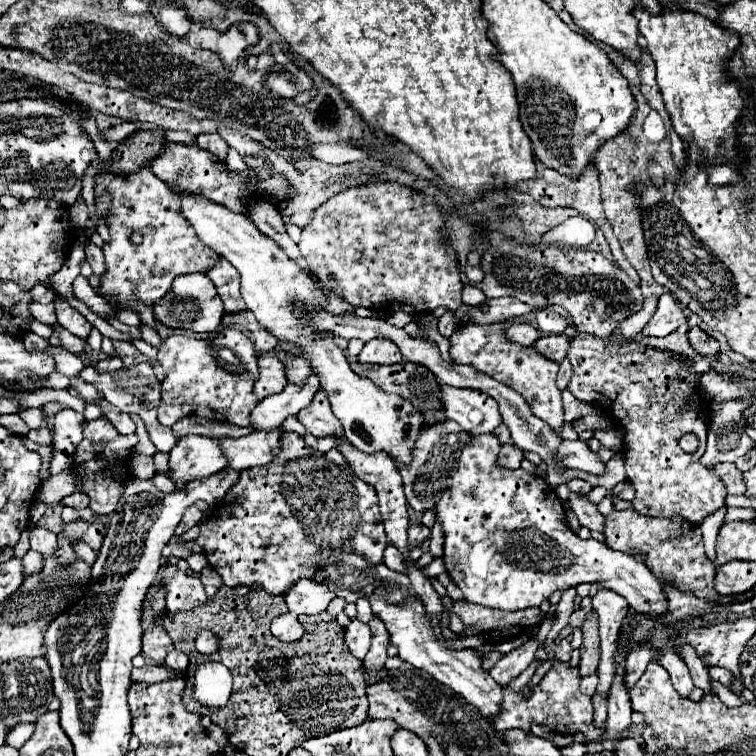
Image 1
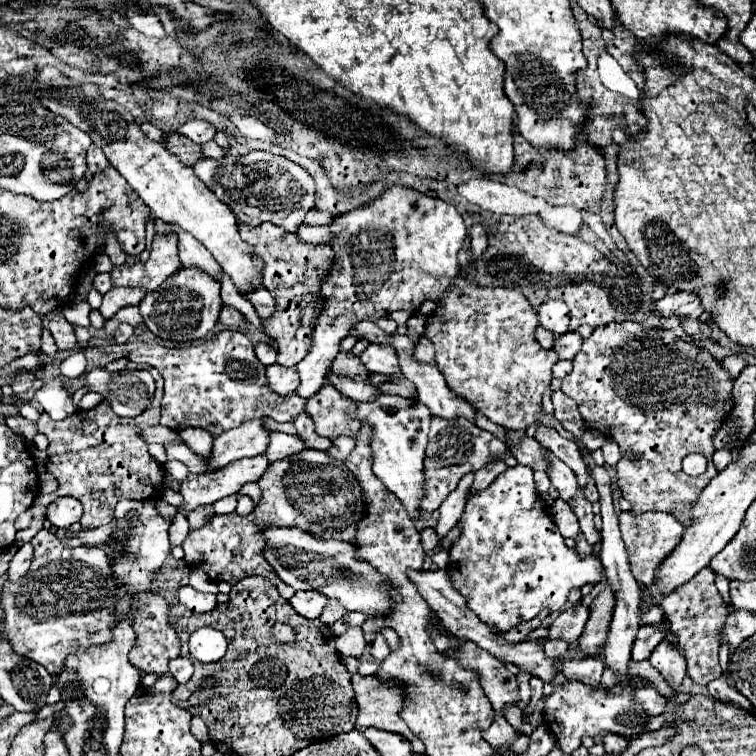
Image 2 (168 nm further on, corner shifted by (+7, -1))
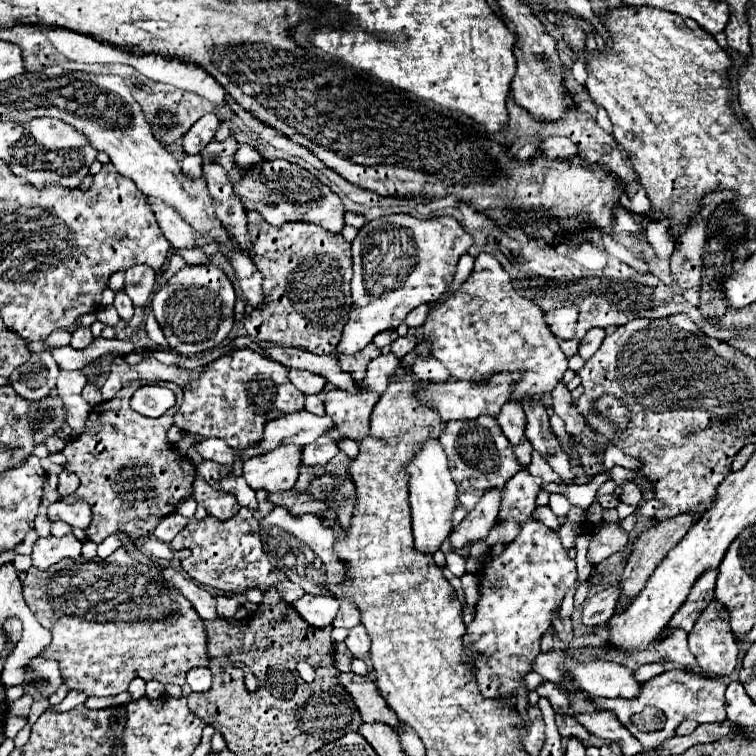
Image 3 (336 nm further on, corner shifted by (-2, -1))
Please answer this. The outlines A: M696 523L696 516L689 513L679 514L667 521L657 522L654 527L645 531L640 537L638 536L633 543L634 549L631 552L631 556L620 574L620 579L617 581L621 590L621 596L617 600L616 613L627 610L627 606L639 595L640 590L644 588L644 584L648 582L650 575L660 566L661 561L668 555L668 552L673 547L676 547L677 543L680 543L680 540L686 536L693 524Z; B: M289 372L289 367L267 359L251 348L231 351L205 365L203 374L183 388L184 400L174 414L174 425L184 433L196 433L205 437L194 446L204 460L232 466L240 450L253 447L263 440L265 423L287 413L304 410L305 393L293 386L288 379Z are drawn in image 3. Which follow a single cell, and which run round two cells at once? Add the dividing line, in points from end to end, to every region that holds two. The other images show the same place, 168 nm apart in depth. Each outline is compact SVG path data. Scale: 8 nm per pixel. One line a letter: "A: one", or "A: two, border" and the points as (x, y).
A: one
B: two, border (205, 438), (215, 437), (224, 439), (231, 446), (239, 450)

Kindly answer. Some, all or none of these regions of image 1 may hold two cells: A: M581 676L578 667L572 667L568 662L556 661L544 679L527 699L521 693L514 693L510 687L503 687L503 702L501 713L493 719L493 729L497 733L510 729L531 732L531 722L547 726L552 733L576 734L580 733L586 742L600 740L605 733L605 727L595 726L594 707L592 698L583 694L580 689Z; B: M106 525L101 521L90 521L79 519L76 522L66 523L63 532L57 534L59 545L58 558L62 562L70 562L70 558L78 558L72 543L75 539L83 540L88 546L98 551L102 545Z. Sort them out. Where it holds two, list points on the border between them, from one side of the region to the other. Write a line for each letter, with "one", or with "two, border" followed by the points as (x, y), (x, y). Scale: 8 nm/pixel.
A: one
B: one

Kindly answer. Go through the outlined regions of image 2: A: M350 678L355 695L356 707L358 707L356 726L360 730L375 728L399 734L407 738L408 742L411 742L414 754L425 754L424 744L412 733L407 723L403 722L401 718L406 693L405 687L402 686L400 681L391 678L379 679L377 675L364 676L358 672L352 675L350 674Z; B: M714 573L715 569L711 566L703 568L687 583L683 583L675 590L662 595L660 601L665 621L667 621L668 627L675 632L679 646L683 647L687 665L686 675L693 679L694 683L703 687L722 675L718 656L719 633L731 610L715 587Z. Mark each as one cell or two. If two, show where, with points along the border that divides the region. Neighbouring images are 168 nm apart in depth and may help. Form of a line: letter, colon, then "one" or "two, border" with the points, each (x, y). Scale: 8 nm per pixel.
A: one
B: one

